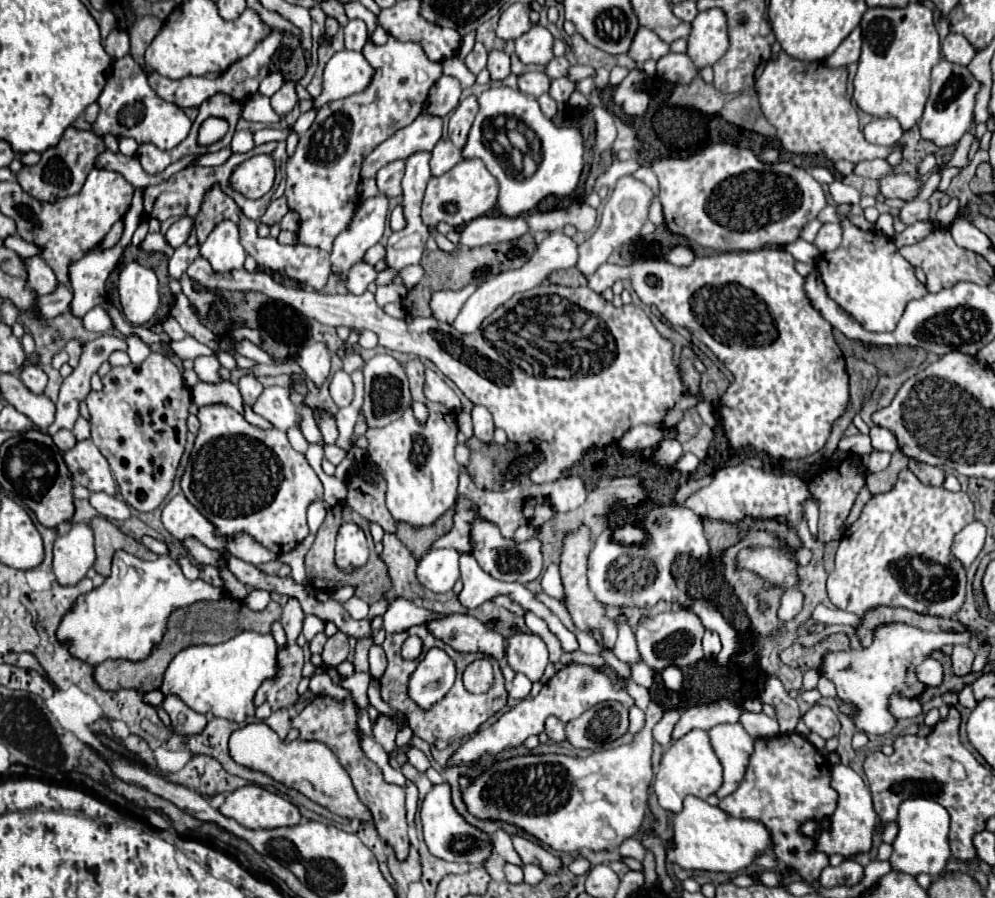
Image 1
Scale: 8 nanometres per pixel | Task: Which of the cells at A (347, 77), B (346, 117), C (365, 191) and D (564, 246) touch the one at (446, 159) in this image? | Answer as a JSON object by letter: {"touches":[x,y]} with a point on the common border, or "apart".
{"A":"apart","B":"apart","C":"apart","D":"apart"}

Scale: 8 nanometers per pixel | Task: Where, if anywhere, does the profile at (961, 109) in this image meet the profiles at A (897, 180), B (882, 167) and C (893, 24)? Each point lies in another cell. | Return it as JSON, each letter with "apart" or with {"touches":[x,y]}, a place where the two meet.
{"A":"apart","B":"apart","C":{"touches":[930,90]}}

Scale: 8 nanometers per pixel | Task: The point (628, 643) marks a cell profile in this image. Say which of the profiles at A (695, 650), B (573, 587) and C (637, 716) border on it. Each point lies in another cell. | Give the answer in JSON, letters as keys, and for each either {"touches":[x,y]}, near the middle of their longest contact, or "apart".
{"A":{"touches":[637,647]},"B":{"touches":[616,630]},"C":"apart"}

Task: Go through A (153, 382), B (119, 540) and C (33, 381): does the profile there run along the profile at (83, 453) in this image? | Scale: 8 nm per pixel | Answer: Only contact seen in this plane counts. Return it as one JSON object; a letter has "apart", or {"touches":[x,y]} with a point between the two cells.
{"A":{"touches":[107,463]},"B":"apart","C":"apart"}

